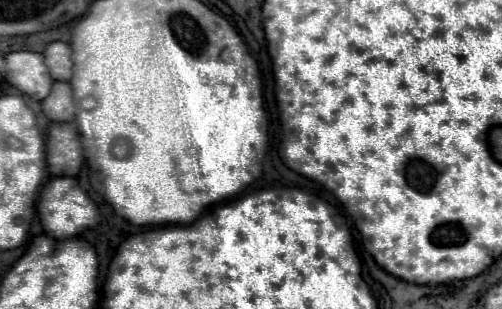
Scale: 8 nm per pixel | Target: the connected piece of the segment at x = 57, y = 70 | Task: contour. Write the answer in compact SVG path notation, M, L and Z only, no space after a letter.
M54 41L44 51L44 61L50 69L50 75L56 81L70 81L72 77L72 59L70 59L70 45L62 41Z

